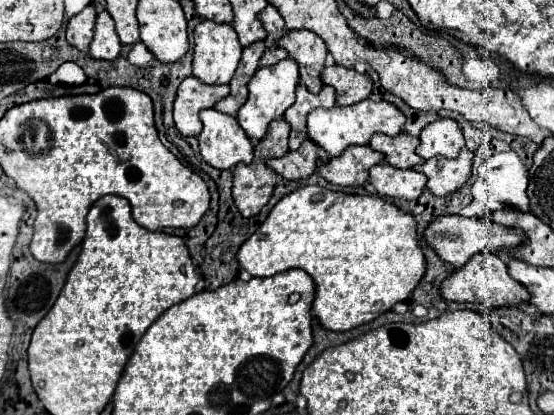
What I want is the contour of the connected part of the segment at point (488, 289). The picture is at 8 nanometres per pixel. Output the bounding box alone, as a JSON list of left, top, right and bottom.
[440,252,528,308]

